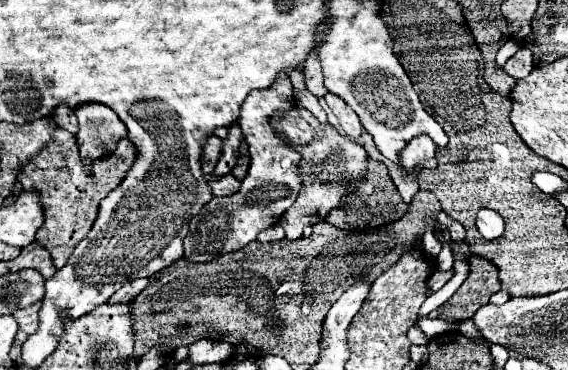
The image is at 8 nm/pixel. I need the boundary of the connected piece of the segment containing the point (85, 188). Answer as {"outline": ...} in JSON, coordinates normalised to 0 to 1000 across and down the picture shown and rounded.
{"outline":[[[99,349],[88,386],[67,414],[63,430],[53,430],[46,446],[39,446],[35,468],[32,468],[32,489],[39,495],[39,505],[46,516],[63,511],[70,522],[74,538],[74,559],[77,559],[77,614],[70,614],[70,624],[63,630],[63,651],[70,662],[77,662],[88,689],[92,705],[102,727],[109,727],[127,684],[127,673],[155,635],[155,624],[162,619],[169,586],[173,586],[173,554],[176,543],[208,505],[208,495],[215,495],[222,462],[232,451],[239,430],[239,403],[236,386],[229,376],[215,376],[201,408],[197,424],[190,430],[176,430],[162,446],[162,462],[151,473],[148,441],[137,424],[137,397],[130,381],[130,365],[113,354],[113,349]]]}

